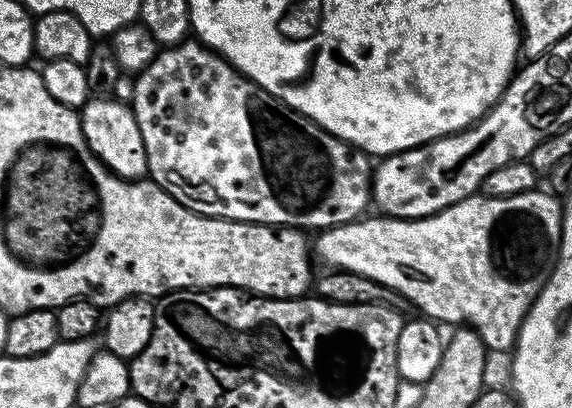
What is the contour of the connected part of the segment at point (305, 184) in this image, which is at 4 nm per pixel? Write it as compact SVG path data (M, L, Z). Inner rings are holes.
M280 102L262 119L262 157L256 167L256 181L244 189L234 189L235 199L244 201L243 222L283 225L293 229L327 229L351 223L365 214L364 206L370 203L368 162L370 159L365 152L353 150L345 140L331 135L313 119Z

